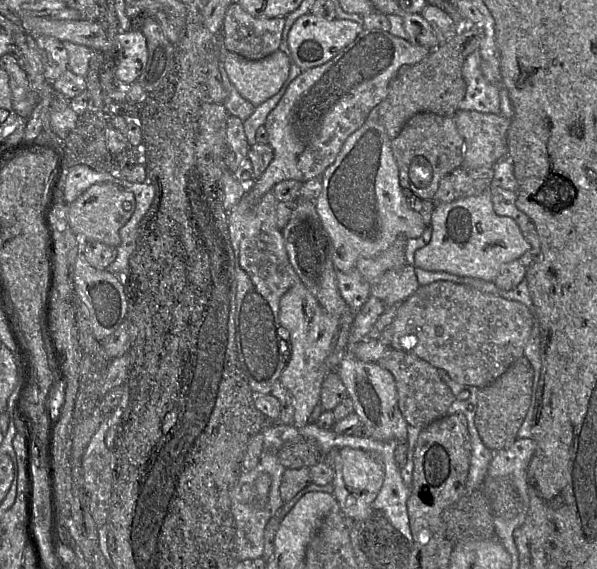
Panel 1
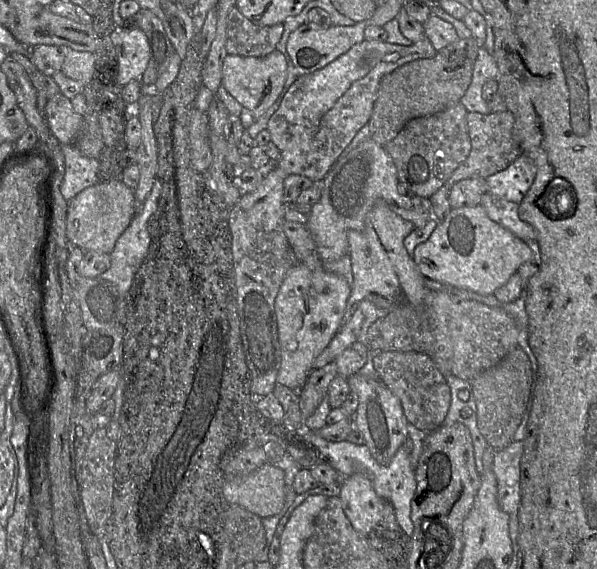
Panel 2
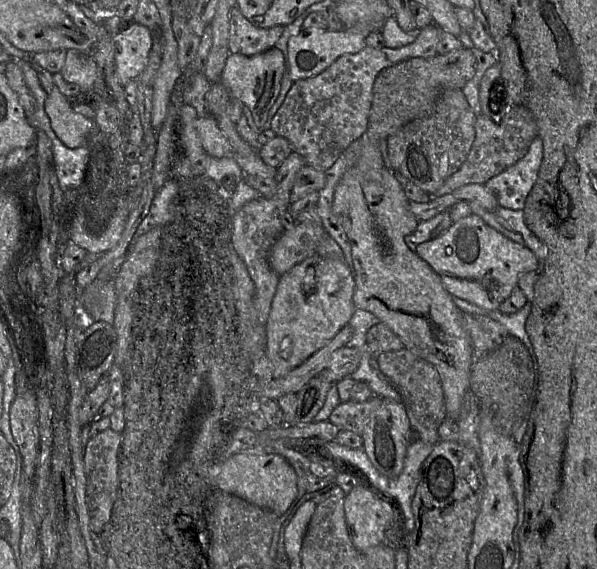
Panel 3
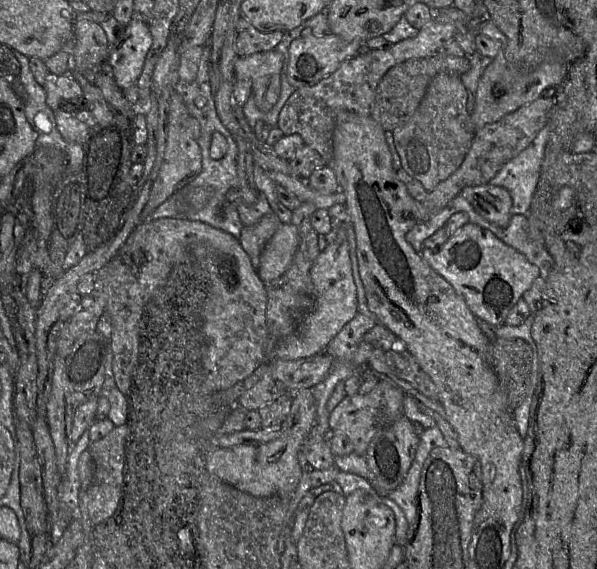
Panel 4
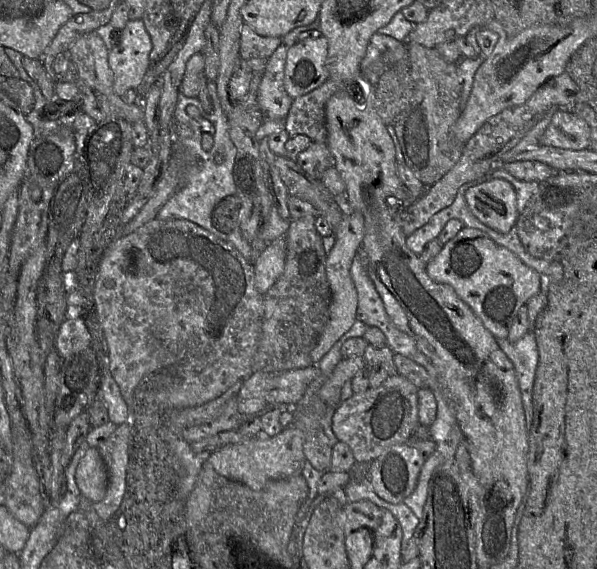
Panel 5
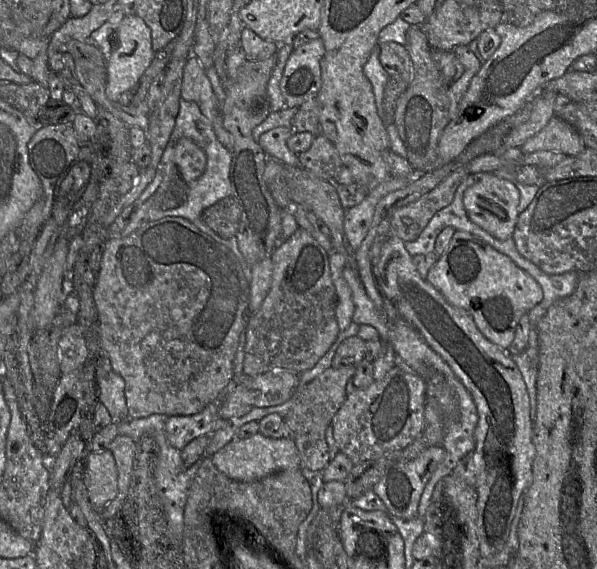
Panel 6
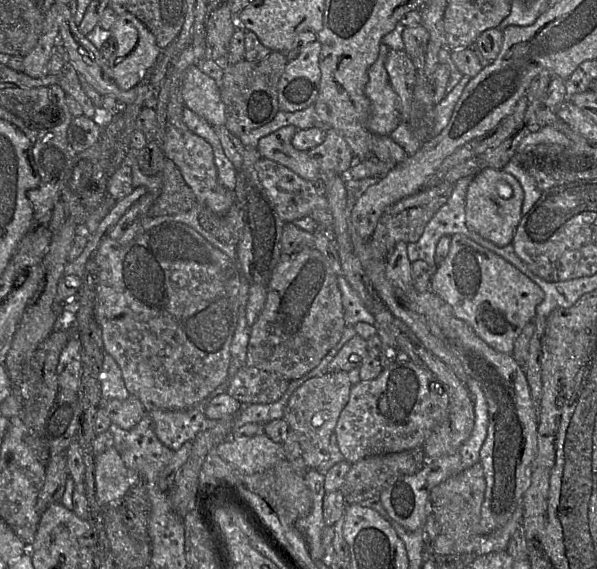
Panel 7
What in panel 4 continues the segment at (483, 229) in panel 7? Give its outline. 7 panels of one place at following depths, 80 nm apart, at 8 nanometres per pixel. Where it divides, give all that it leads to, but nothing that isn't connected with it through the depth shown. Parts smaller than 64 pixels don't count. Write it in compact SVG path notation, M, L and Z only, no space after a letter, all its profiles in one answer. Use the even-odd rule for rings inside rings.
M487 183L467 186L459 194L487 221L502 228L509 225L513 214L512 197L507 189Z

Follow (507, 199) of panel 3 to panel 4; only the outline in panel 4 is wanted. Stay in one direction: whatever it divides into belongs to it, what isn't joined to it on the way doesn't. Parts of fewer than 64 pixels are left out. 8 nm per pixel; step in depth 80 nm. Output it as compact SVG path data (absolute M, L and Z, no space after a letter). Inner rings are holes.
M547 124L534 140L516 157L508 161L489 181L507 189L512 197L512 214L528 215L539 181L549 130Z

